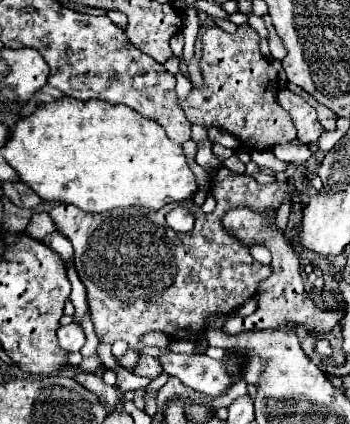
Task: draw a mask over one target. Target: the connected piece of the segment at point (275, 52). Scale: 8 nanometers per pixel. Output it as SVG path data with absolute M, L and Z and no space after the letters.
M264 16L264 22L266 22L266 28L268 28L268 44L270 44L270 54L272 54L272 58L274 60L282 60L284 56L286 56L286 48L282 46L282 40L278 38L278 34L276 34L276 30L274 30L274 26L272 26L272 22L270 22L270 18L268 16Z

